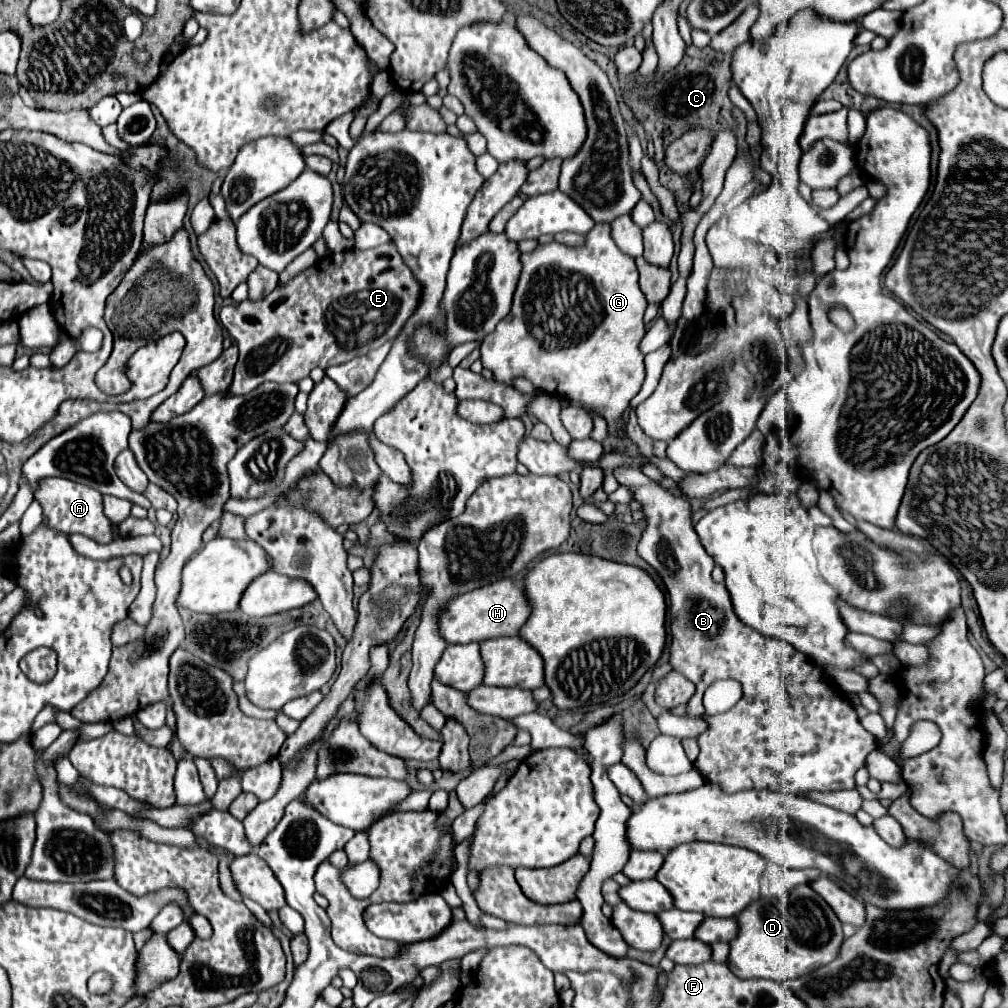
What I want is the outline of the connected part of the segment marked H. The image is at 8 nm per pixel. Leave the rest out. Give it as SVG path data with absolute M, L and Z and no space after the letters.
M497 580L493 584L475 588L467 594L459 594L455 600L449 600L437 616L439 636L447 644L469 644L485 642L491 638L515 636L523 622L529 618L531 608L527 606L523 588L517 588L511 580Z

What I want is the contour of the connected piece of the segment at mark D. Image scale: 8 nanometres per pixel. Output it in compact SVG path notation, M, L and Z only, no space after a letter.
M811 886L793 888L787 906L779 898L759 898L737 916L737 922L739 938L729 942L731 952L727 966L739 978L771 978L787 982L831 962L843 944L839 918L831 906L811 890Z

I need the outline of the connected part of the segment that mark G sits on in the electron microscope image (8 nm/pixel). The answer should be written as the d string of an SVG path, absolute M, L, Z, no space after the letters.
M595 224L595 228L587 234L585 246L567 248L559 242L551 242L537 246L531 254L523 254L521 262L523 272L513 296L511 312L481 344L483 366L489 368L499 382L511 384L515 376L525 376L537 390L563 394L565 398L579 402L593 414L605 418L609 436L623 438L623 412L645 380L645 364L643 354L639 352L639 342L645 336L643 314L647 310L647 298L639 286L635 258L623 254L615 246L609 224Z

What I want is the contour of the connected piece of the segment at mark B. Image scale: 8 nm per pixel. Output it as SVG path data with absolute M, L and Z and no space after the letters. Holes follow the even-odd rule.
M637 466L615 468L613 476L619 480L619 484L631 488L635 500L643 504L647 528L637 550L639 556L657 570L669 592L669 612L673 618L669 662L673 670L685 674L697 688L687 704L685 714L691 718L703 718L707 722L707 730L697 736L699 756L693 762L695 770L699 770L707 782L715 782L715 786L727 790L727 794L751 788L789 794L855 788L855 772L865 766L865 758L879 744L877 738L861 726L859 716L845 694L829 678L825 678L825 670L815 666L811 658L783 640L767 638L757 630L751 630L737 618L725 584L717 584L711 578L715 562L703 550L697 532L693 530L691 508L685 498L669 494L657 482L641 474ZM721 678L737 680L743 686L743 698L731 710L707 716L703 706L703 692L709 688L709 684Z

